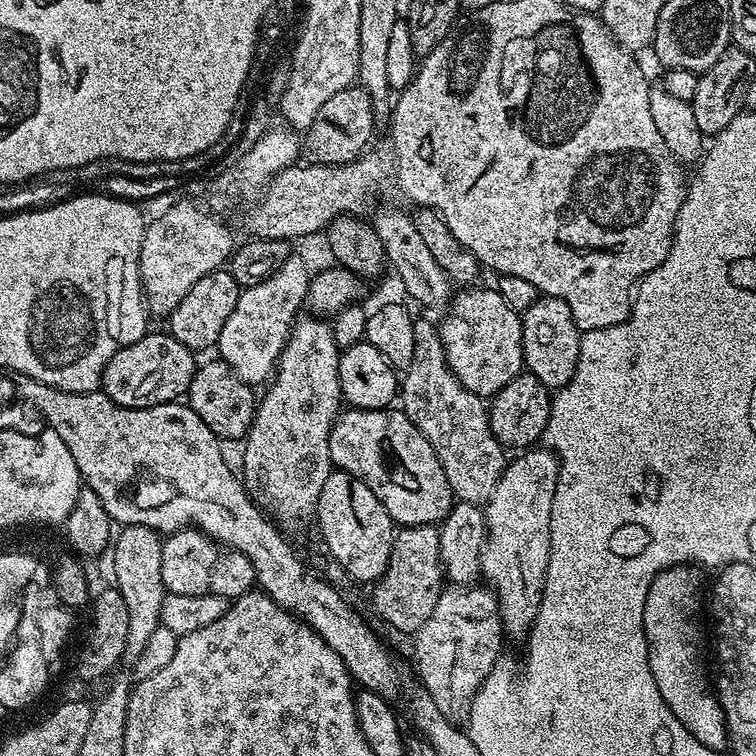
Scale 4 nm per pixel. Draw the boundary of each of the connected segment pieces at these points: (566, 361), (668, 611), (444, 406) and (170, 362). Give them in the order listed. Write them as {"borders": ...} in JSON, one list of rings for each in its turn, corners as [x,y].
{"borders":[[[[541,295],[521,315],[524,366],[550,390],[566,386],[574,378],[580,353],[581,330],[570,314],[570,306],[553,296]]],[[[692,566],[667,568],[650,582],[644,603],[644,637],[648,639],[648,661],[654,682],[658,682],[658,694],[702,746],[720,754],[728,748],[728,727],[713,685],[703,676],[700,665],[700,648],[696,645],[700,628],[691,620],[700,608],[700,576],[695,571],[699,572]]],[[[414,319],[414,358],[412,365],[403,369],[398,400],[410,422],[434,446],[453,497],[461,504],[487,505],[504,473],[506,449],[490,431],[485,401],[466,390],[448,368],[439,327],[428,320]]],[[[167,331],[145,332],[138,342],[120,348],[104,371],[102,391],[118,406],[149,408],[179,401],[187,393],[198,367],[197,353],[192,352],[178,338]]]]}

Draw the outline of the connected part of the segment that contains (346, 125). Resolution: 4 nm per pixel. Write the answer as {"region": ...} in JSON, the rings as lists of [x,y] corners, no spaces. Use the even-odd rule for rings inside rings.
{"region":[[[353,86],[338,90],[318,110],[318,118],[303,133],[302,148],[307,159],[318,164],[348,164],[361,155],[360,151],[372,136],[372,103],[363,88]]]}

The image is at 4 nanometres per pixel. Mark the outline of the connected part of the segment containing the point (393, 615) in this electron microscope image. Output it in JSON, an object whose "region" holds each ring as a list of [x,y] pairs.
{"region":[[[433,525],[404,526],[392,537],[390,562],[375,581],[372,604],[376,612],[392,628],[414,634],[426,626],[426,618],[438,606],[438,598],[446,584],[446,573],[440,564],[440,533]]]}

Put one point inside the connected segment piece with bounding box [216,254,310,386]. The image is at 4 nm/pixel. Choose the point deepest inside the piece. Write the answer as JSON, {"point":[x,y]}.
{"point":[252,341]}

